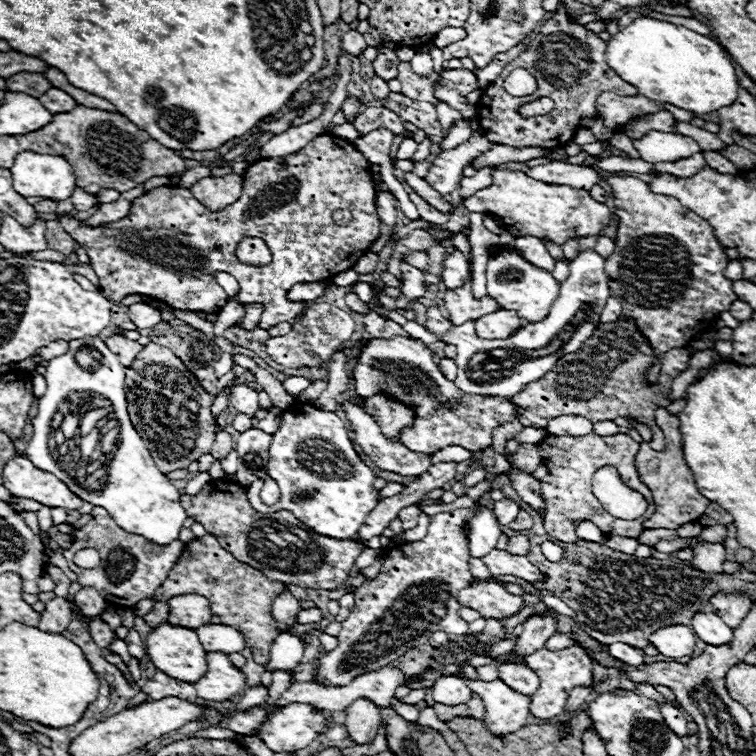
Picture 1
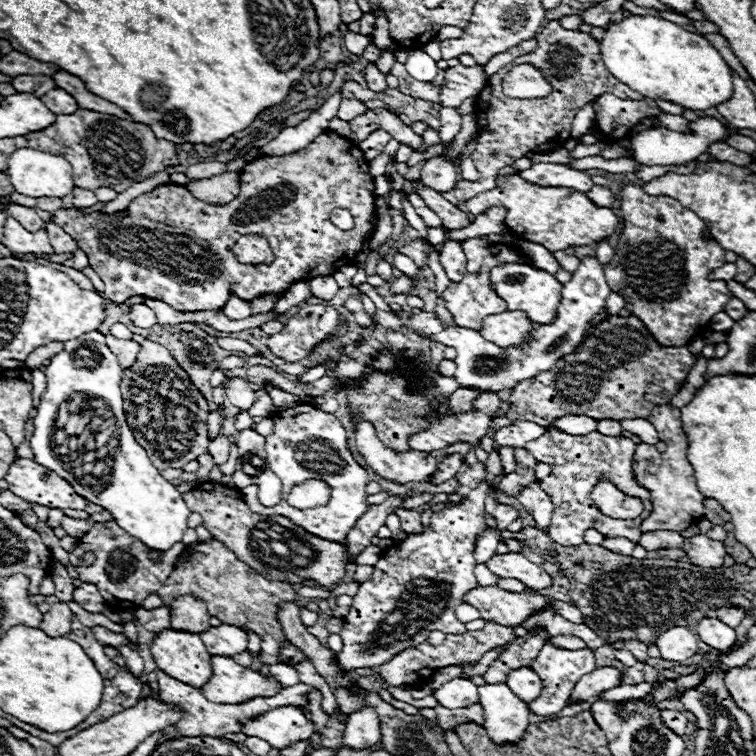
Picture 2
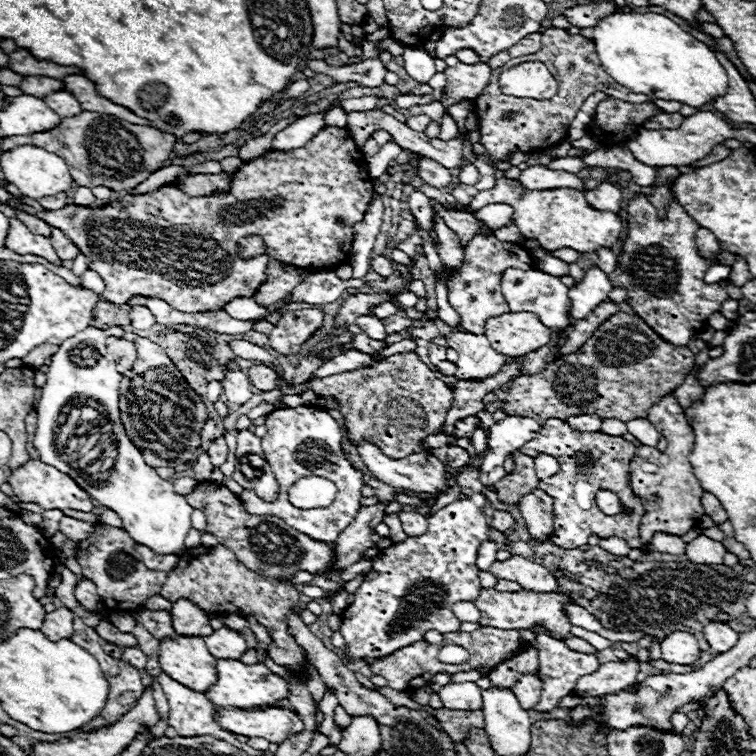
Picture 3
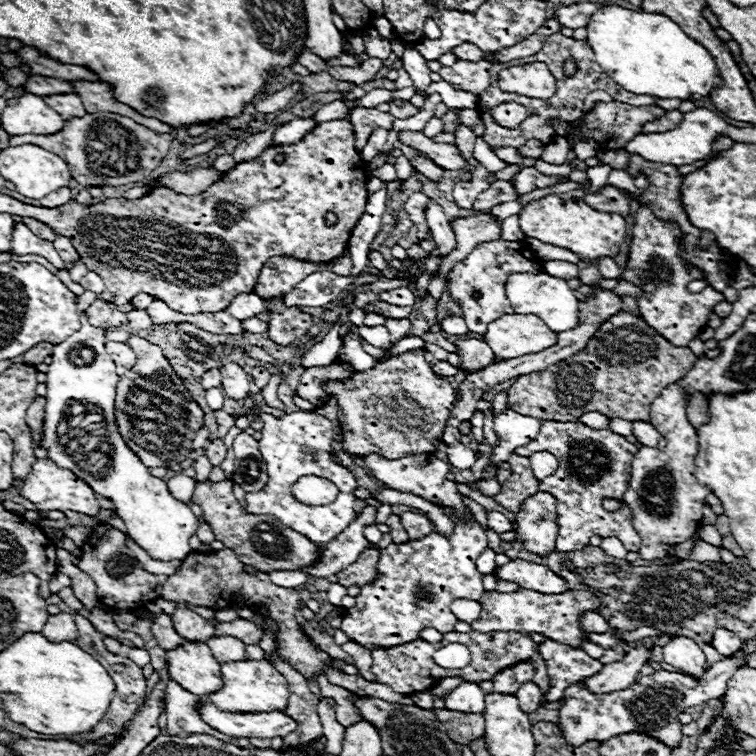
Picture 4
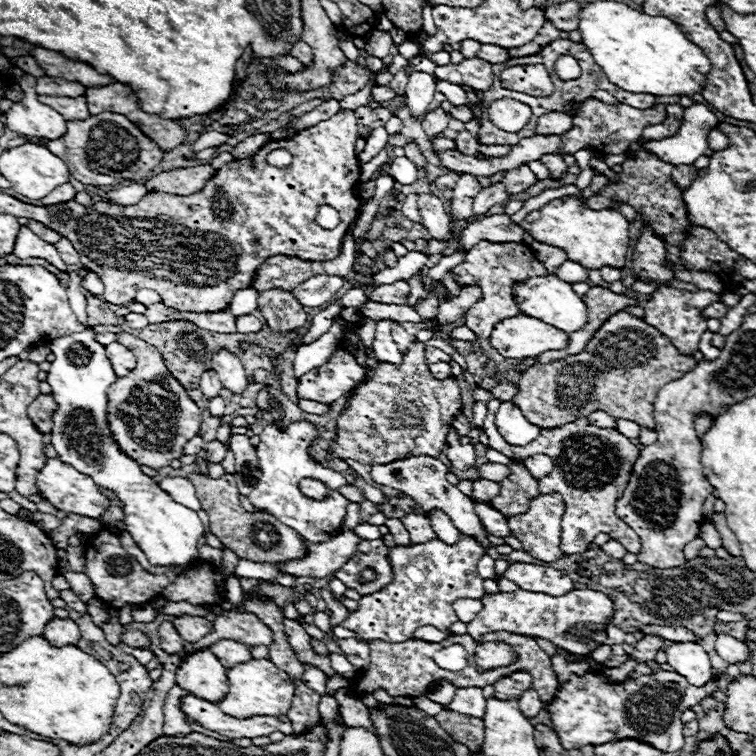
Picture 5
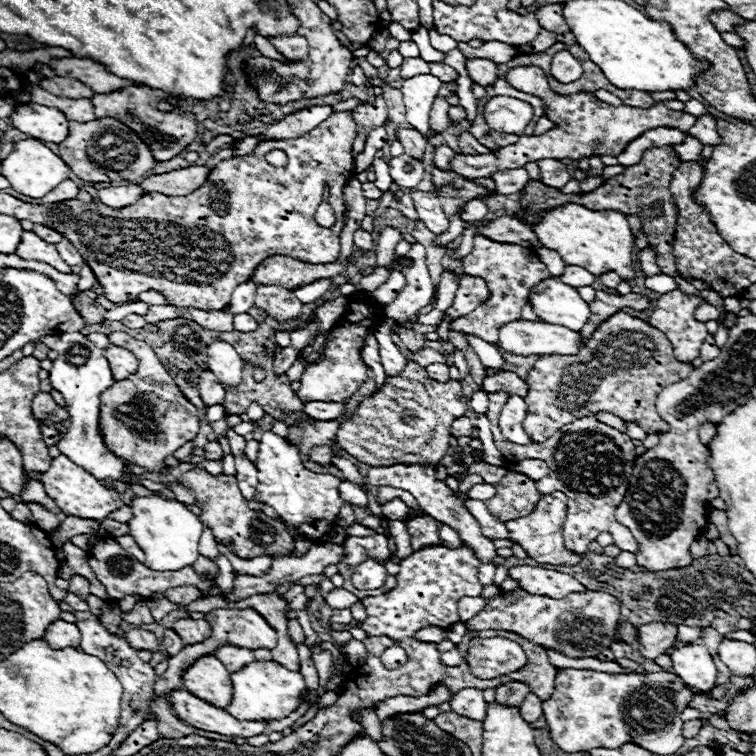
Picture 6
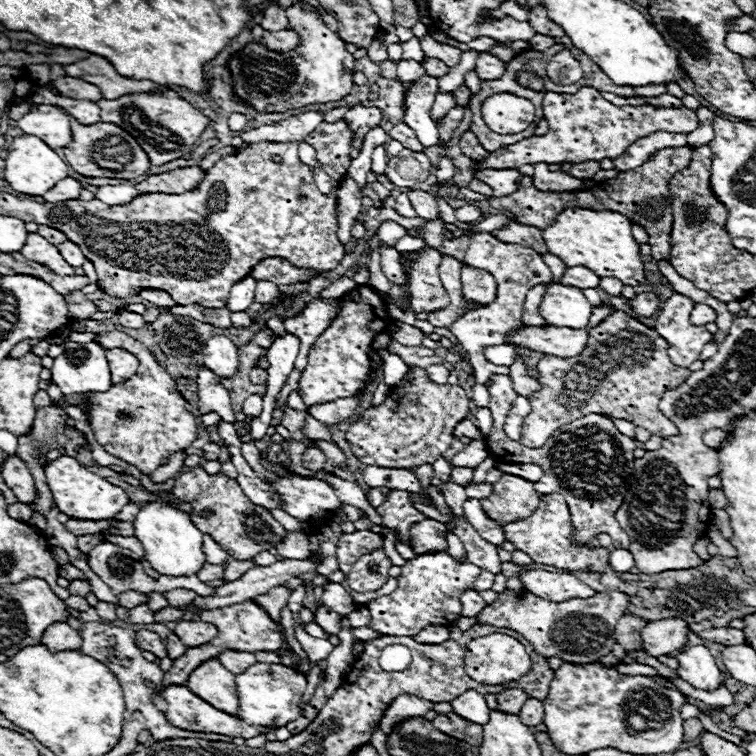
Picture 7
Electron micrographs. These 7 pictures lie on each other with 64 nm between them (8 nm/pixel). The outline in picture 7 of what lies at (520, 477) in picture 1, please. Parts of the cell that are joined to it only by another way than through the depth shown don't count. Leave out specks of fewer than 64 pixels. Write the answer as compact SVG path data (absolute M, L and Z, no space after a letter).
M548 494L542 496L538 508L534 510L532 516L510 522L504 526L504 536L508 542L512 542L518 550L526 552L534 562L546 564L546 566L556 566L562 570L592 570L592 572L602 572L604 564L608 562L608 550L606 548L578 548L574 546L570 538L570 512L564 502L564 496L560 494Z

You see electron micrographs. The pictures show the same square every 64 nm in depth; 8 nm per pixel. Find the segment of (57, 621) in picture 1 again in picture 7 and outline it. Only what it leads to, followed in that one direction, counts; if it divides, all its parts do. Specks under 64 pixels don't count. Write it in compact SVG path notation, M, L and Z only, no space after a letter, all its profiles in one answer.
M56 622L48 626L48 630L44 632L42 644L46 644L52 652L78 650L82 646L82 638L80 638L80 632L70 628L66 622Z

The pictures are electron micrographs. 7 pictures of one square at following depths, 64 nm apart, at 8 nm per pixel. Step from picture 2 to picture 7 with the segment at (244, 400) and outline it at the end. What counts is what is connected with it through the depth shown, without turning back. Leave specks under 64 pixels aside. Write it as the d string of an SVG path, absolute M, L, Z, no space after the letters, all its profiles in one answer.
M214 336L204 346L204 366L218 378L234 378L238 372L238 348L226 336Z

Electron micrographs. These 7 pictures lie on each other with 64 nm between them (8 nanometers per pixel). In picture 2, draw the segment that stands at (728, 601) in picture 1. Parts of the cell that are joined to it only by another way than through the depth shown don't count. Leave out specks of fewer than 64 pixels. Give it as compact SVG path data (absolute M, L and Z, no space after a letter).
M718 606L718 608L716 608L716 616L718 616L724 624L736 628L736 626L742 622L742 618L746 616L746 610L744 610L744 608L734 608L734 606Z

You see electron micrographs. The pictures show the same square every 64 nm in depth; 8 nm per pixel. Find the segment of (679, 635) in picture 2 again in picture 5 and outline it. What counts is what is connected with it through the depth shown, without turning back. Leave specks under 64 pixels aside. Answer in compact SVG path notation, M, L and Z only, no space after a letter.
M674 642L664 648L668 664L694 686L704 686L712 678L712 666L704 648L696 642Z

